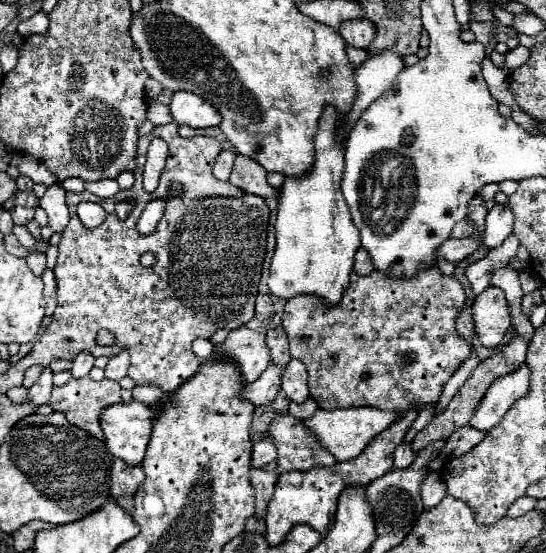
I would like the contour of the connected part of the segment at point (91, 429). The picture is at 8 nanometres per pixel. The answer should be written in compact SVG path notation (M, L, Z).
M88 375L82 377L82 379L70 379L62 387L54 387L52 389L52 397L48 401L48 405L54 411L62 411L66 415L70 425L88 431L90 435L94 435L100 441L104 441L104 433L102 433L102 427L100 427L100 413L106 407L116 405L116 403L122 403L122 399L120 399L120 385L116 381L110 381L110 379L92 381Z

